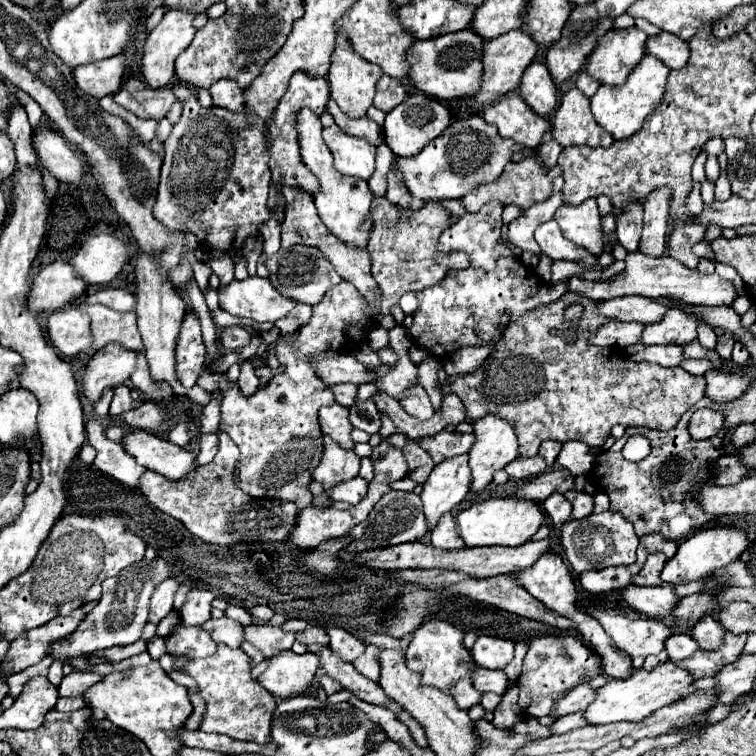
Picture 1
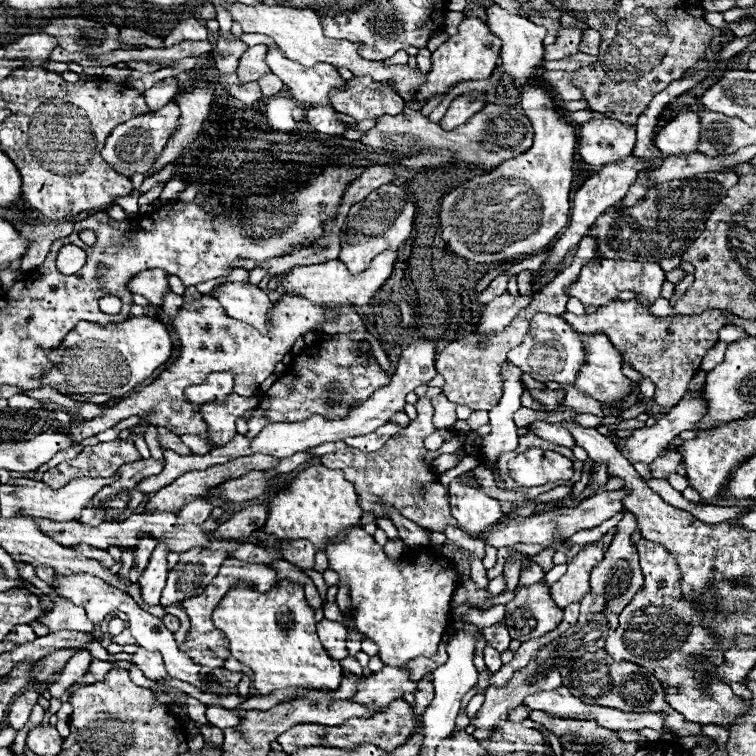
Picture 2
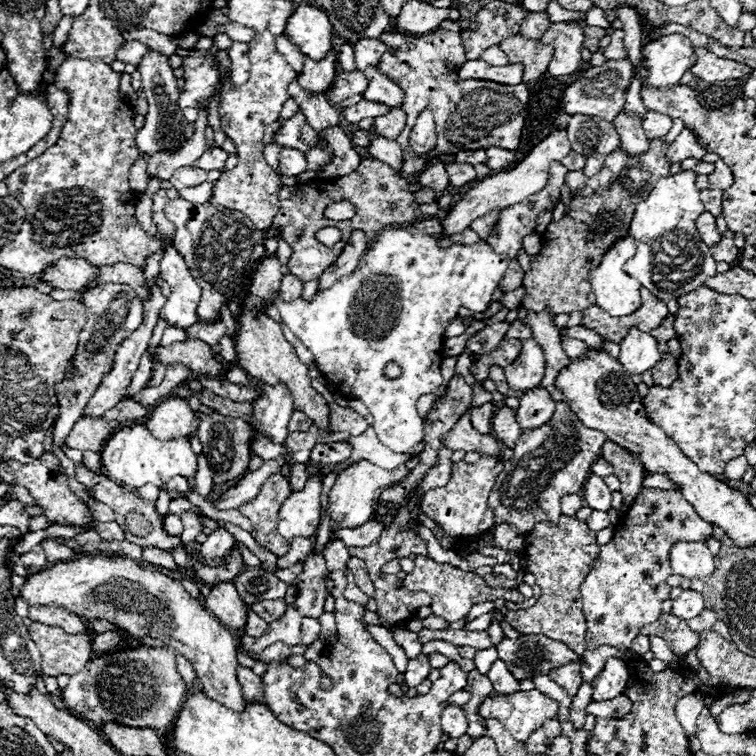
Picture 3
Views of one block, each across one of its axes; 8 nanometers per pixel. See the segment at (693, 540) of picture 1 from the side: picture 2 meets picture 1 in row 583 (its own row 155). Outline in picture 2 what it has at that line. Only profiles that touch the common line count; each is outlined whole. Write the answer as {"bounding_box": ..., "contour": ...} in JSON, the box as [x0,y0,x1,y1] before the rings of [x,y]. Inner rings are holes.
{"bounding_box":[656,112,700,156],"contour":[[[682,112],[656,134],[656,146],[664,156],[688,156],[700,144],[700,118],[696,112]]]}

